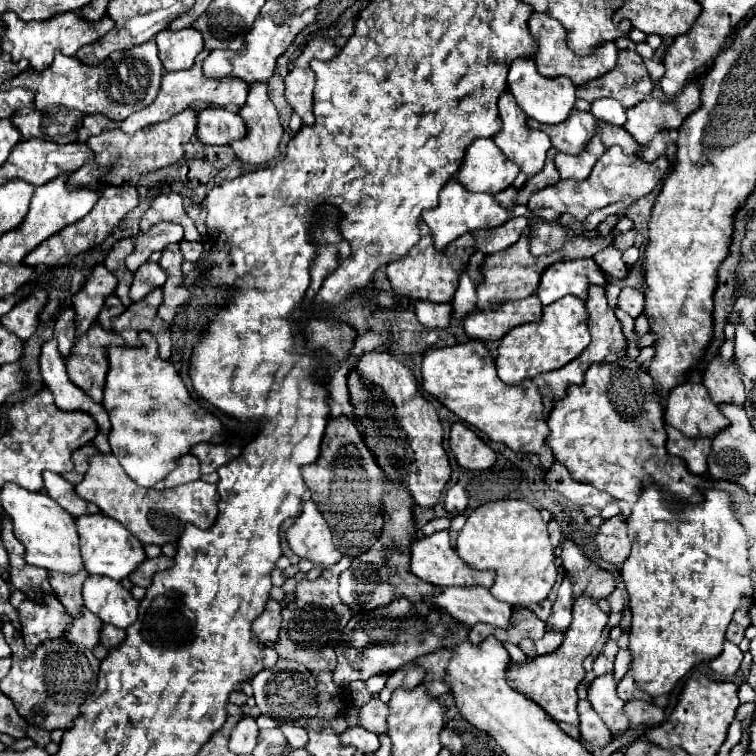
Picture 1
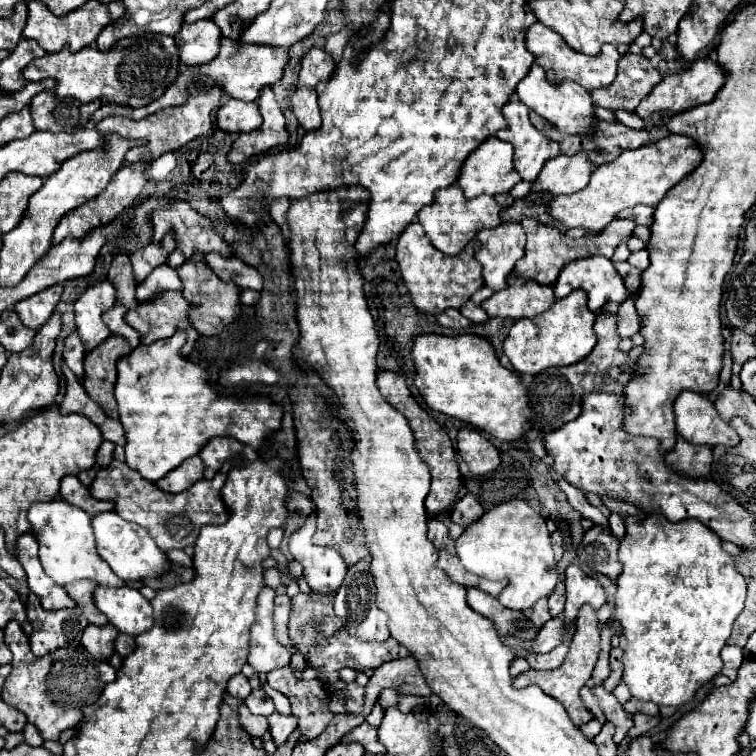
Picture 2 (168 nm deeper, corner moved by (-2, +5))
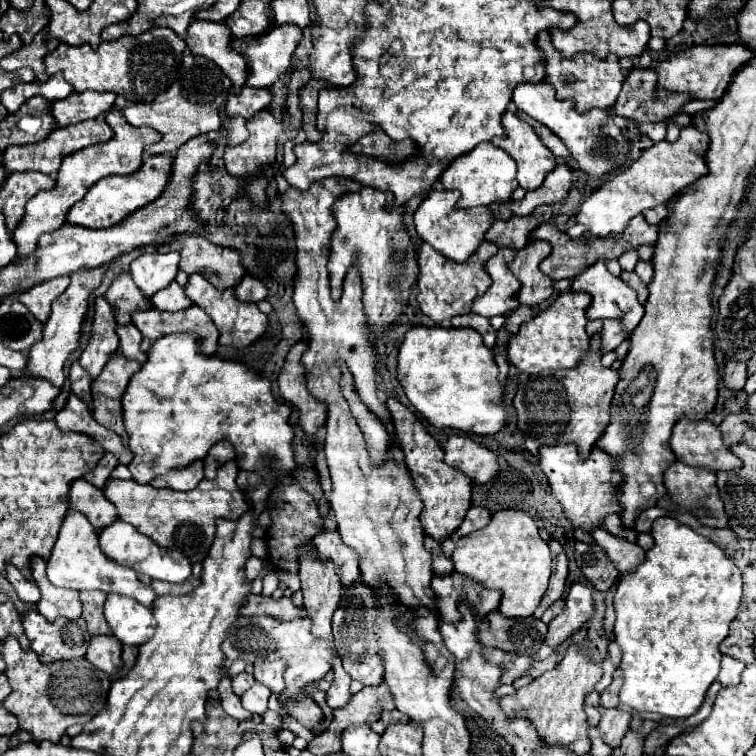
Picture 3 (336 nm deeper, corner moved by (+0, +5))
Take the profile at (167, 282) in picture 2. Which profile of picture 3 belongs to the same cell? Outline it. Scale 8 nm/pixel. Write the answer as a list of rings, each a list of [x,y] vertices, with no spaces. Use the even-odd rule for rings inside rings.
[[[173,281],[169,287],[157,291],[157,295],[153,295],[151,303],[153,303],[153,307],[157,307],[161,311],[181,311],[181,309],[187,309],[193,305],[177,281]]]

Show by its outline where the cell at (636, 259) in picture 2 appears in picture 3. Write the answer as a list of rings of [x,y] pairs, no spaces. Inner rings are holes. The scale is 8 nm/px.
[[[639,261],[635,267],[635,273],[641,277],[643,283],[649,283],[653,279],[653,265],[649,261]]]

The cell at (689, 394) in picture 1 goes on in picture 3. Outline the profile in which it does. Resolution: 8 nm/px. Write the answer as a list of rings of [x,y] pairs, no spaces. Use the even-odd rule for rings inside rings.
[[[681,419],[673,427],[671,449],[679,461],[691,467],[707,467],[709,471],[733,471],[743,463],[725,447],[717,425],[711,421],[693,423]]]

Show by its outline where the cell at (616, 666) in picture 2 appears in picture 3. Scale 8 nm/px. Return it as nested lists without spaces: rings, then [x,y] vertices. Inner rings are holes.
[[[617,669],[615,675],[613,675],[613,683],[601,693],[601,705],[605,709],[613,709],[613,707],[619,705],[619,689],[621,689],[621,685],[623,685],[623,677],[621,677],[621,669]]]

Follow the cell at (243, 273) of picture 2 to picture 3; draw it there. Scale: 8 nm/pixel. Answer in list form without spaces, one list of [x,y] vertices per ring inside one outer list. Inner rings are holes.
[[[247,273],[241,279],[241,283],[237,283],[235,297],[239,301],[245,301],[245,303],[259,303],[259,301],[263,301],[267,297],[265,283],[261,283],[261,279],[253,279],[253,275]]]

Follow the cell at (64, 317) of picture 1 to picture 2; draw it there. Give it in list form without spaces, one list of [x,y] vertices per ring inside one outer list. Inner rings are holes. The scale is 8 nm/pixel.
[[[73,331],[69,337],[65,337],[65,353],[63,359],[67,361],[67,367],[71,367],[71,371],[77,377],[83,377],[83,355],[85,355],[85,347],[79,341],[77,331]]]

